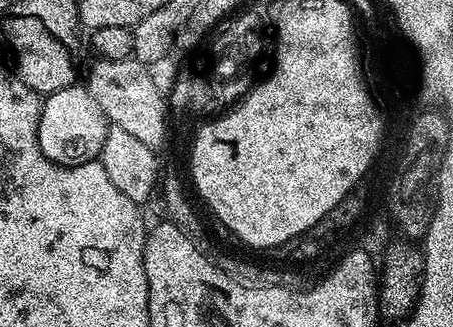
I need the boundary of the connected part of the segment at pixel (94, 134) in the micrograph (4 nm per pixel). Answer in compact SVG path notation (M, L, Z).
M84 84L63 87L63 91L55 91L44 98L37 128L39 147L43 155L47 155L47 159L56 165L82 165L96 161L100 158L109 126L103 107Z

